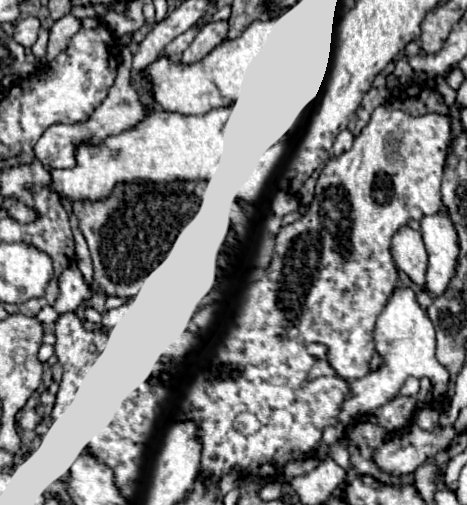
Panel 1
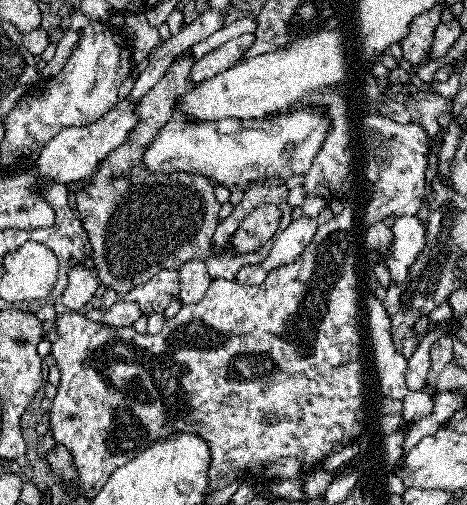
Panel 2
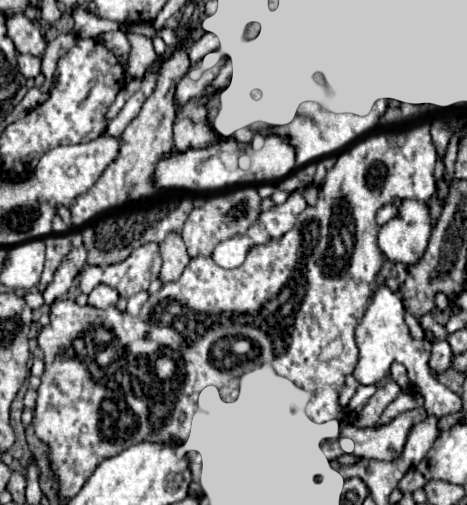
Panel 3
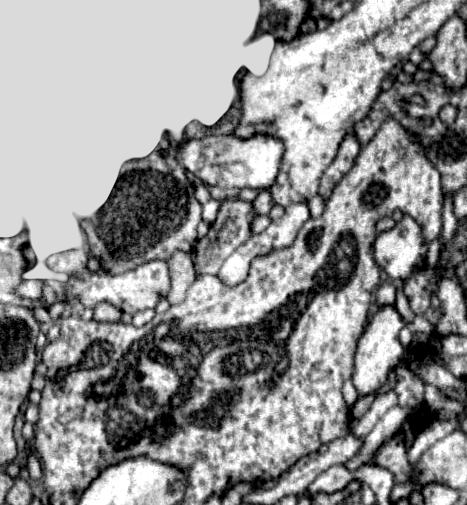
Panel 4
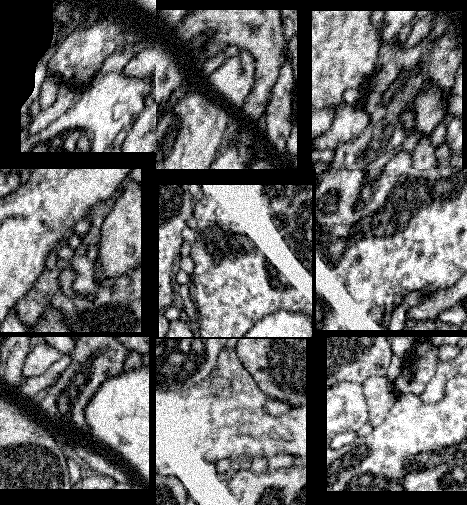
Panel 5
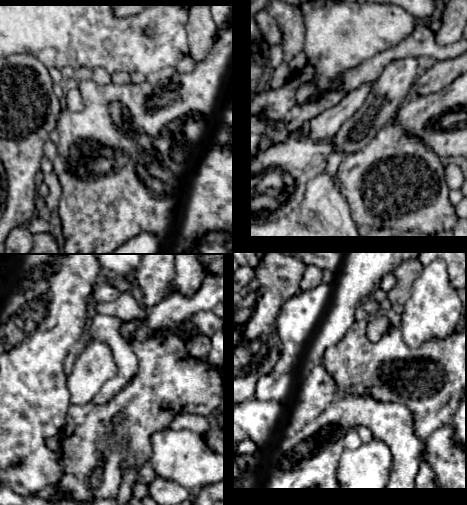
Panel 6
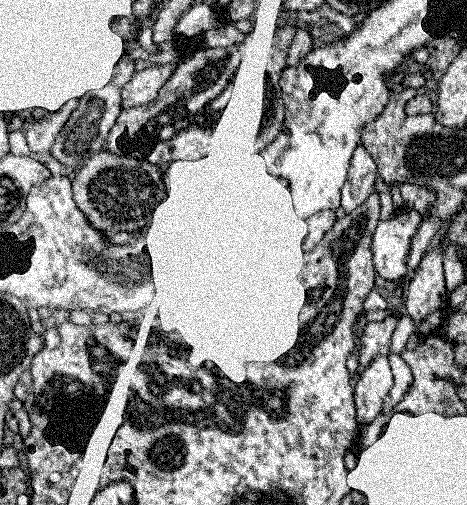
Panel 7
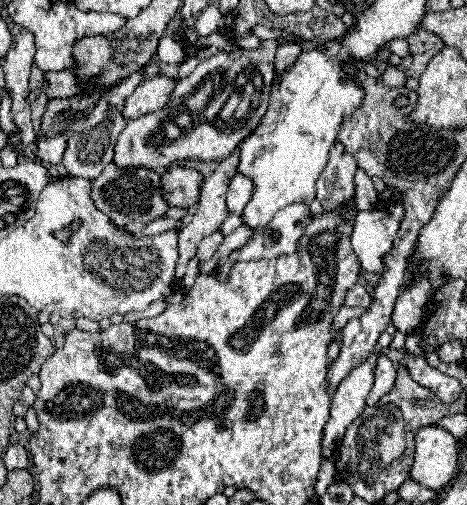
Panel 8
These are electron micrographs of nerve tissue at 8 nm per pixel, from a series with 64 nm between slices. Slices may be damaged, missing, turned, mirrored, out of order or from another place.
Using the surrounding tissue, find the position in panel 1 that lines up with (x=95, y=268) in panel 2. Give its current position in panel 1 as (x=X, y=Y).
(x=93, y=268)

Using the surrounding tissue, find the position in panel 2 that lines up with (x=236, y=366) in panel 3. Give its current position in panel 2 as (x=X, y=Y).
(x=256, y=378)

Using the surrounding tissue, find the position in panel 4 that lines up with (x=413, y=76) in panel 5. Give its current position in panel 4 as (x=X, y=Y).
(x=378, y=445)

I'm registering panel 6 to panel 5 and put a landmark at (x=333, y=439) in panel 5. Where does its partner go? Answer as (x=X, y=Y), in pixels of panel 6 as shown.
(x=150, y=72)

